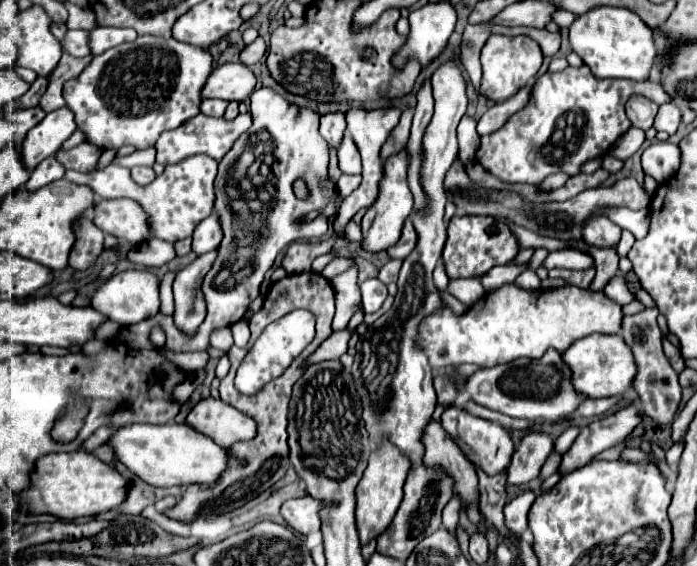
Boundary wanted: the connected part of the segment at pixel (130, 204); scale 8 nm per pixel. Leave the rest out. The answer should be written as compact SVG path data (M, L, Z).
M103 199L93 207L93 223L121 241L139 245L151 239L147 215L133 199Z

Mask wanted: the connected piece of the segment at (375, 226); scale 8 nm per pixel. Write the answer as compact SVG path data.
M403 147L399 153L391 155L385 161L383 179L379 181L379 195L377 195L375 203L367 209L363 219L361 219L361 229L363 229L363 235L365 235L363 237L363 247L367 251L371 251L371 253L385 251L387 247L391 247L401 235L403 221L413 211L413 195L411 195L411 189L407 187L407 163L409 163L407 147Z

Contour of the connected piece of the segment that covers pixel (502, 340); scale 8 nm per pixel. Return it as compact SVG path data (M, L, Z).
M509 283L481 297L463 315L439 309L423 319L417 343L427 353L433 369L457 367L461 363L495 367L519 357L539 359L547 347L567 351L575 339L583 339L591 333L619 333L621 317L621 305L611 301L603 291L593 293L579 287L525 291L515 283Z

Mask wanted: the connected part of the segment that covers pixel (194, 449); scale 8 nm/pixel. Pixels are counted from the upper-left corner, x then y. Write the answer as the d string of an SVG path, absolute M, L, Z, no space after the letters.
M163 423L163 425L127 425L121 427L109 443L119 461L123 461L135 475L153 487L179 487L179 485L215 485L223 471L233 463L229 449L219 447L207 435L201 435L189 423Z

